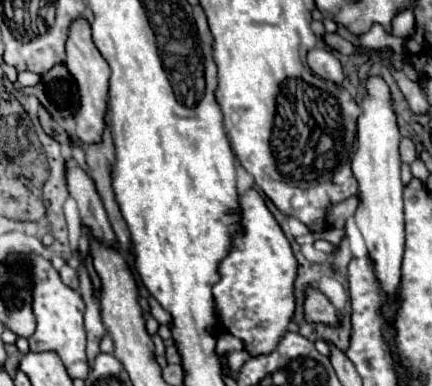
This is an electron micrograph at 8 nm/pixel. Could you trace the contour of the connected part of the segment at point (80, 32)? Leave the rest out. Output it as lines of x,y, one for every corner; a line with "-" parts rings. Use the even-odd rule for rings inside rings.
80,17
76,19
76,23
72,23
72,31
68,35
66,41
66,61
64,65
68,67
70,75
74,77
76,85
78,85
78,95
80,95
80,107
74,113
74,121
76,121
76,135
84,145
90,143
100,143
102,141
102,133
106,129
104,117
106,117
106,109
108,109
108,63
104,63
104,57
100,55
100,51
96,51
96,45
92,43
92,33
90,33
90,23

